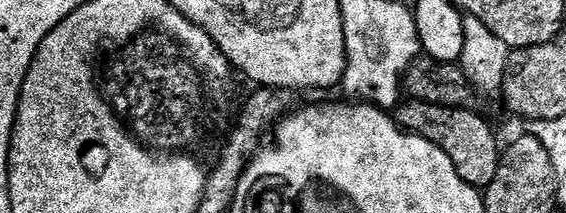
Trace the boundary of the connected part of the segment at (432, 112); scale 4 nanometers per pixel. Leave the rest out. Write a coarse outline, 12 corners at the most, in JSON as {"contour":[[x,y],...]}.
{"contour":[[406,99],[405,133],[431,141],[476,190],[496,179],[500,144],[473,108]]}

